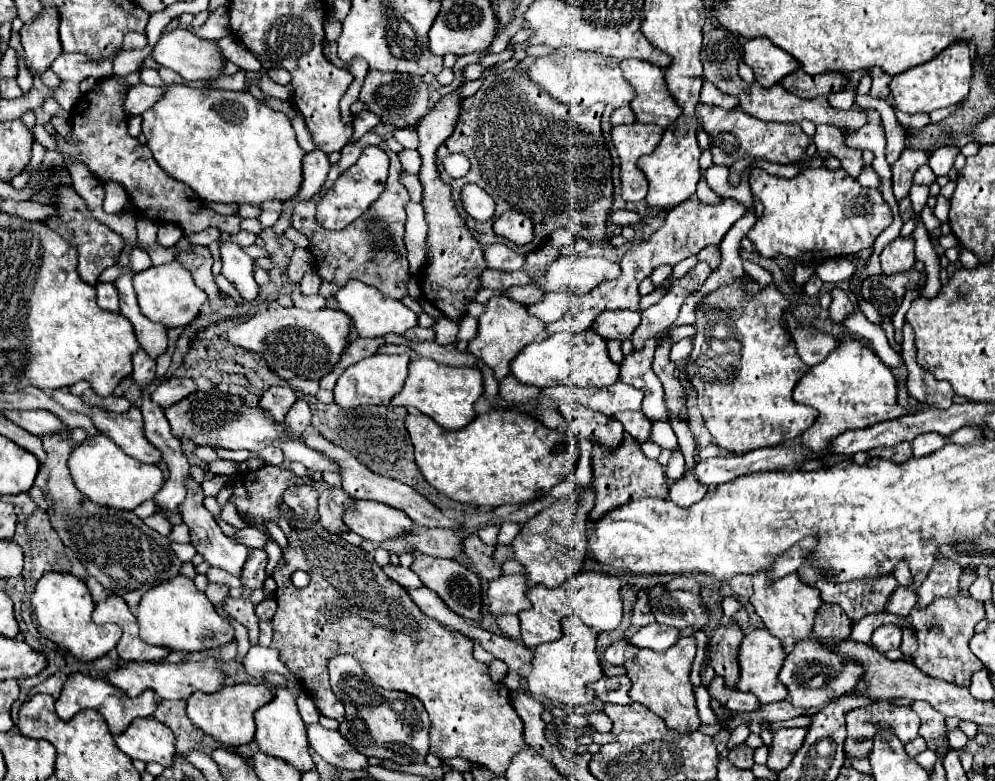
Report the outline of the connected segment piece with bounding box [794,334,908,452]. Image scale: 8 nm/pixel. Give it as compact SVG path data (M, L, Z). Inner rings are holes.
M840 336L834 354L816 366L796 384L794 400L816 408L820 414L812 428L802 434L802 446L822 452L832 438L858 428L868 428L884 420L908 414L896 404L896 378L890 368L856 336Z

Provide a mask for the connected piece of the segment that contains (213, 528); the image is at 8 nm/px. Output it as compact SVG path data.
M188 478L186 482L186 498L184 502L180 504L180 516L182 516L182 522L190 528L190 536L192 536L192 546L198 550L198 554L204 556L204 560L212 566L218 566L218 568L224 568L228 570L230 574L238 576L240 578L240 572L242 572L242 566L246 562L246 556L248 556L248 548L230 540L220 528L218 524L214 522L214 516L210 510L206 510L206 506L202 504L204 500L204 494L202 494L202 486L194 480L194 478Z

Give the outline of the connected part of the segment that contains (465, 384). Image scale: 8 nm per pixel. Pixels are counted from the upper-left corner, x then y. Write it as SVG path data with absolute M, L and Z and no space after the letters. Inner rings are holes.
M428 358L412 360L408 378L404 382L404 388L398 396L392 398L392 404L416 408L422 414L430 416L434 422L438 422L446 430L460 430L466 424L470 424L476 418L474 402L484 394L482 376L476 368L452 368L438 364Z

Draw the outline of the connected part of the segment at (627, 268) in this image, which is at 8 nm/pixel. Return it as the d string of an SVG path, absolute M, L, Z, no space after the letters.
M690 198L688 202L682 202L680 206L674 206L666 220L664 226L660 230L656 230L648 242L642 242L640 246L632 246L622 262L622 274L620 278L612 280L612 282L602 282L596 290L596 294L588 294L588 296L574 296L572 298L572 308L556 322L546 324L546 332L548 334L556 334L556 332L570 332L570 334L578 334L588 330L596 316L602 310L616 310L616 308L630 308L636 310L638 302L640 302L640 294L638 294L638 284L648 278L654 268L662 266L662 264L670 264L676 266L680 260L688 258L688 256L696 256L704 246L718 246L724 238L724 234L732 228L732 224L736 220L740 220L746 214L746 208L732 200L732 198L724 198L724 202L720 206L710 206L710 204L702 204L696 198Z

